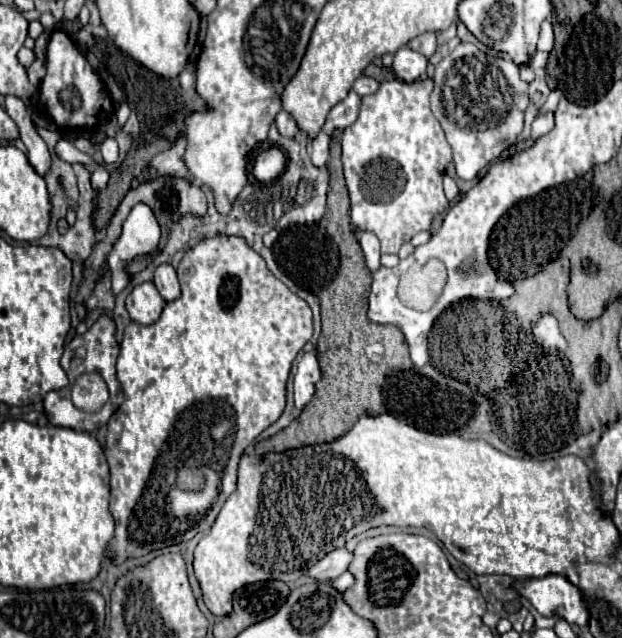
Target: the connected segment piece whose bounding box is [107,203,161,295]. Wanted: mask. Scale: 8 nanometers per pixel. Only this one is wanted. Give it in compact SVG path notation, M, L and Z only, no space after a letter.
M137 203L133 207L133 215L129 215L123 223L121 239L111 249L107 259L113 273L113 295L120 293L131 281L131 276L125 271L125 265L139 254L156 252L160 239L161 229L153 211L145 203Z

